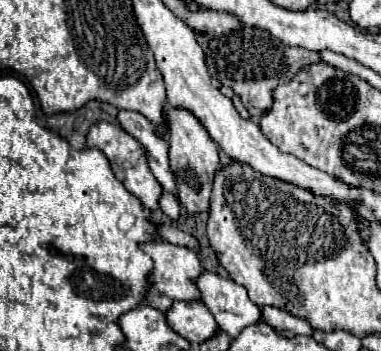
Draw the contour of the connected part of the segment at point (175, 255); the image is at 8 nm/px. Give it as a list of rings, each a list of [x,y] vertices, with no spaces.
[[[164,240],[146,242],[146,244],[140,244],[140,248],[146,250],[154,262],[154,268],[150,274],[150,286],[144,294],[144,300],[148,302],[148,306],[152,306],[160,312],[166,312],[174,300],[200,300],[200,292],[198,292],[194,280],[202,274],[202,264],[200,264],[200,258],[196,256],[196,252],[182,248],[182,246],[174,246]]]

